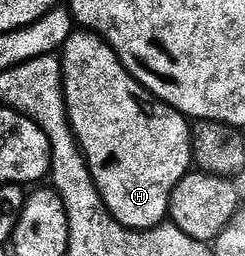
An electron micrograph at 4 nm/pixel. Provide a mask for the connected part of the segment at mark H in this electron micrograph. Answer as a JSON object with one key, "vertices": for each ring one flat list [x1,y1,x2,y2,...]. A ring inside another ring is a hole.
{"vertices":[[74,30,60,49,59,59,65,72,65,104,69,108,69,122,89,163,89,172,97,184,105,209,124,228,144,230,166,223,171,194,182,178,189,175,189,163,195,155,190,121,176,108,151,95,128,72,121,57,105,41,105,37,96,32]]}

